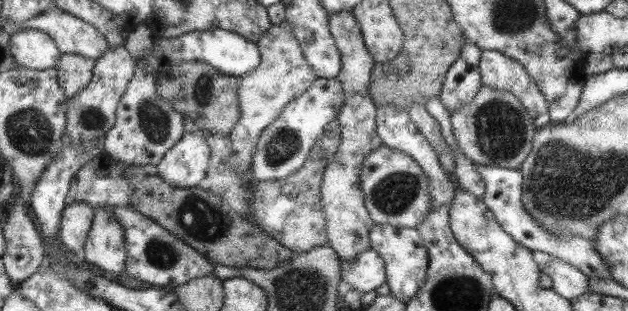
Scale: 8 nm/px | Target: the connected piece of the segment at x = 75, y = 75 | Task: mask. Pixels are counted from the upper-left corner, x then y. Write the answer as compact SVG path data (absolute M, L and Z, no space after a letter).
M63 54L56 69L65 96L73 98L89 86L96 61L79 55Z

